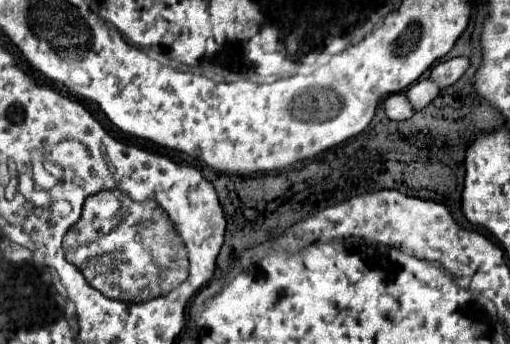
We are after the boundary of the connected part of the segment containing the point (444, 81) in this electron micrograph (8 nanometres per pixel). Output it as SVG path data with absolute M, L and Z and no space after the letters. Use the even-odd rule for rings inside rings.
M457 56L457 58L451 58L451 60L447 60L447 62L437 64L437 66L433 68L433 72L431 72L431 78L433 78L441 88L445 88L445 86L455 84L455 82L465 74L467 68L469 68L469 58Z

